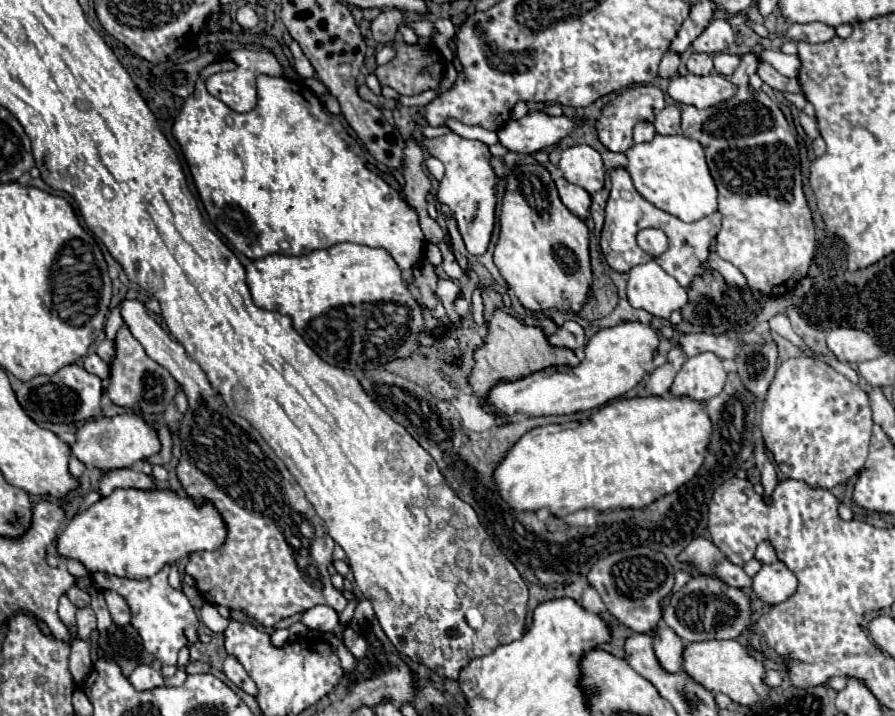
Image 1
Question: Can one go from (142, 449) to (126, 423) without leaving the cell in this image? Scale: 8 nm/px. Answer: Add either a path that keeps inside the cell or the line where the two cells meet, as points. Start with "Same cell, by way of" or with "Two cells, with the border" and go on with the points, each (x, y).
Same cell, by way of (136, 437)

